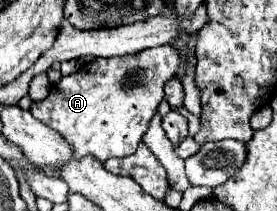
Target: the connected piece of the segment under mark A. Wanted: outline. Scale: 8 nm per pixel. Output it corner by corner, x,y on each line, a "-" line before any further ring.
176,47
144,49
128,57
96,59
74,75
62,77
44,101
32,103
30,113
58,131
74,149
74,157
92,155
98,161
128,157
142,141
150,119
164,99
164,85
178,75
180,53

